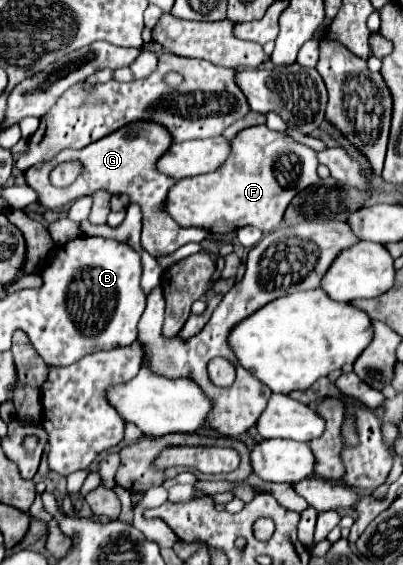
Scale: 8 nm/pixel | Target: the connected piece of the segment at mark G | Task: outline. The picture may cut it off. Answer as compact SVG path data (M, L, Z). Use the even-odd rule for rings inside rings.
M135 121L129 123L111 135L105 135L103 139L91 143L85 149L63 149L57 157L37 163L31 169L25 171L27 185L31 185L39 193L39 203L49 209L59 209L63 205L71 205L79 197L93 195L93 191L107 191L111 195L127 195L131 203L139 203L141 215L143 215L143 233L141 233L141 245L149 253L171 253L177 247L189 242L200 243L207 235L207 231L201 229L183 229L179 227L173 217L165 209L165 199L171 187L177 183L173 177L163 175L157 169L157 161L167 153L167 149L173 145L173 137L161 123L155 121ZM61 159L79 159L83 163L83 173L77 177L77 181L69 187L53 187L49 183L49 173L55 165L61 163Z

